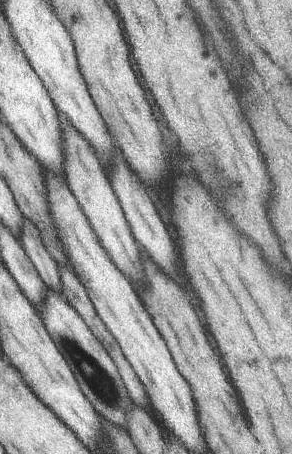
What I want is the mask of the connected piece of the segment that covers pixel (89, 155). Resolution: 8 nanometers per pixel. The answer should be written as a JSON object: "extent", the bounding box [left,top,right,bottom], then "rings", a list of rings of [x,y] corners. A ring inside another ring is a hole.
{"extent":[60,118,145,288],"rings":[[[60,118],[61,146],[63,147],[65,181],[90,221],[96,236],[121,273],[131,280],[134,288],[145,285],[139,254],[140,248],[130,225],[111,187],[107,172],[88,139],[64,119]]]}

